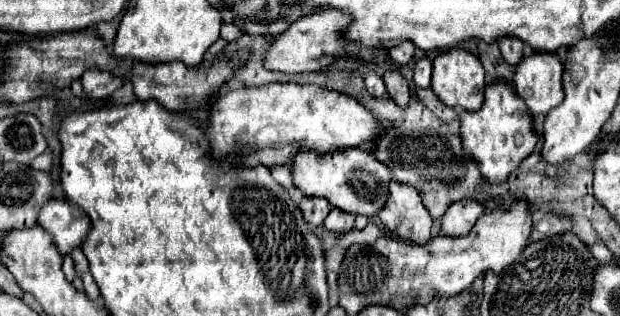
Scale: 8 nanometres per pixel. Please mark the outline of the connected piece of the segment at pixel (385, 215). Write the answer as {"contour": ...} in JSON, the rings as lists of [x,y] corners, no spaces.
{"contour":[[[393,182],[389,204],[379,212],[379,220],[395,238],[413,244],[427,244],[433,236],[433,218],[421,202],[417,188]]]}

